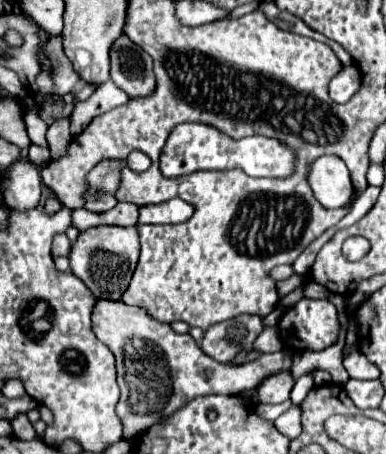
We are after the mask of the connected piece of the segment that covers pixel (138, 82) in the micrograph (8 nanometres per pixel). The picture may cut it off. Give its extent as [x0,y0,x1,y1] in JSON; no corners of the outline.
[110,35,156,97]

